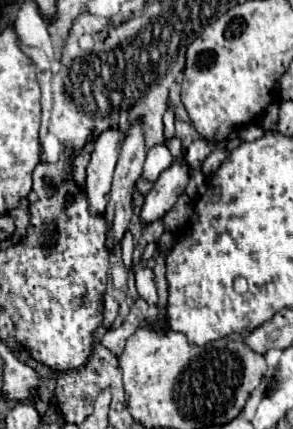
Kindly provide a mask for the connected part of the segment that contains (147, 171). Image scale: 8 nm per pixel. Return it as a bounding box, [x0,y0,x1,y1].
[142,144,172,182]

